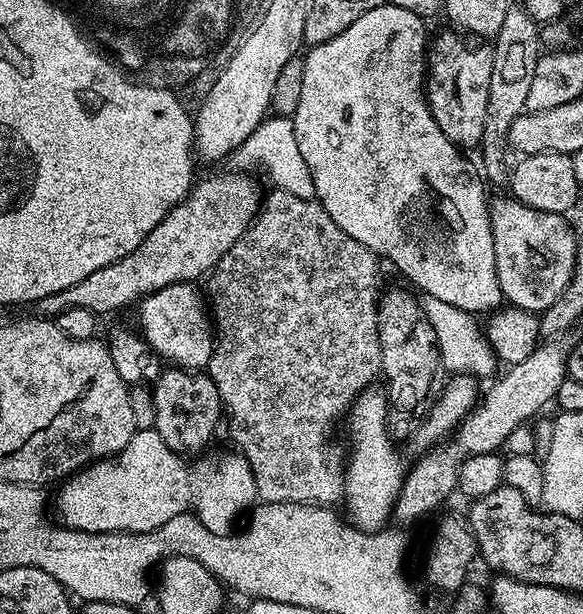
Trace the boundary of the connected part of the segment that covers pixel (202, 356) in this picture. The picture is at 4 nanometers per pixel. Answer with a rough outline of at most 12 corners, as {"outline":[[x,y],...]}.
{"outline":[[169,284],[138,303],[160,359],[202,371],[215,347],[205,294]]}

